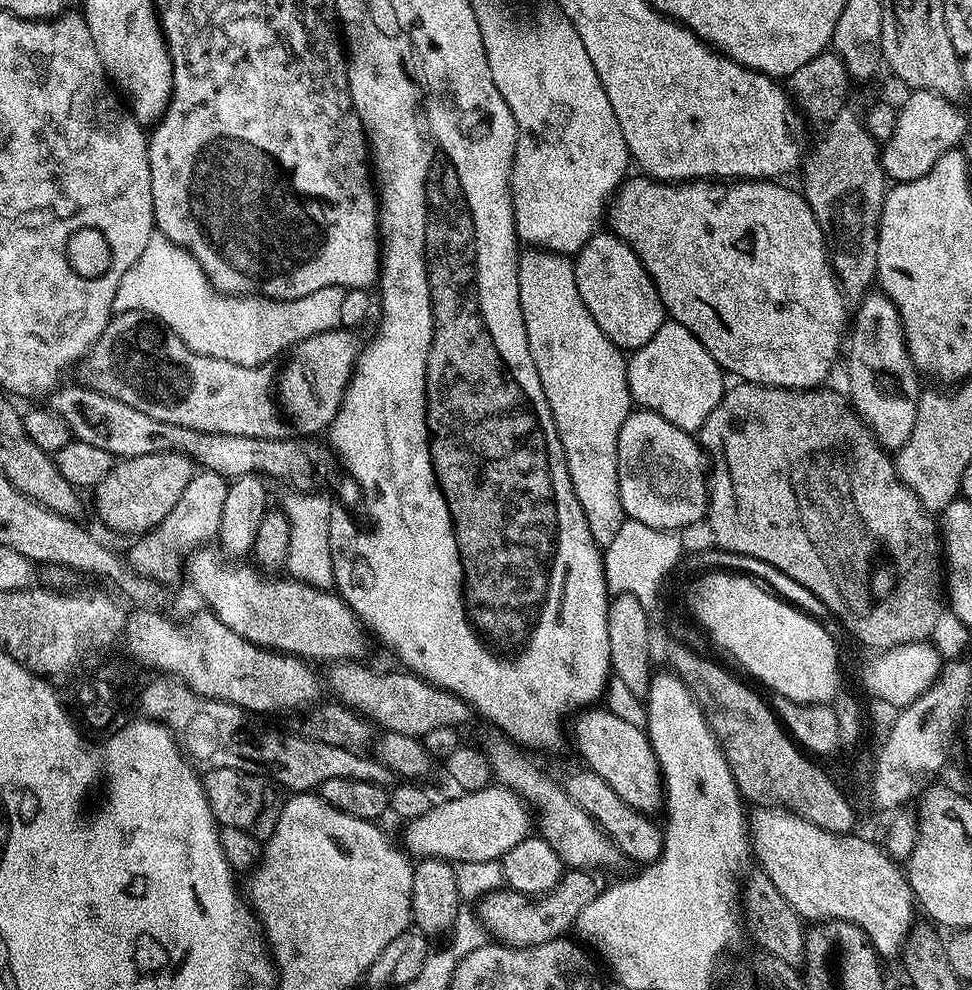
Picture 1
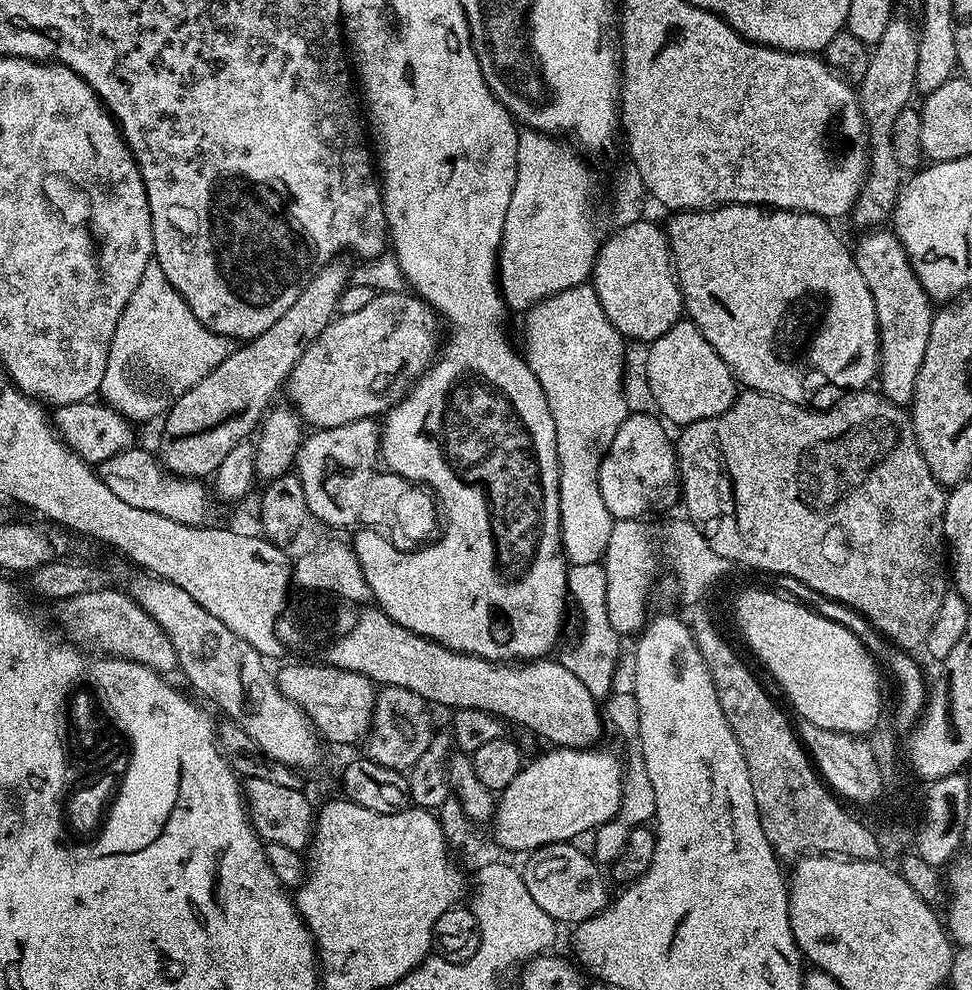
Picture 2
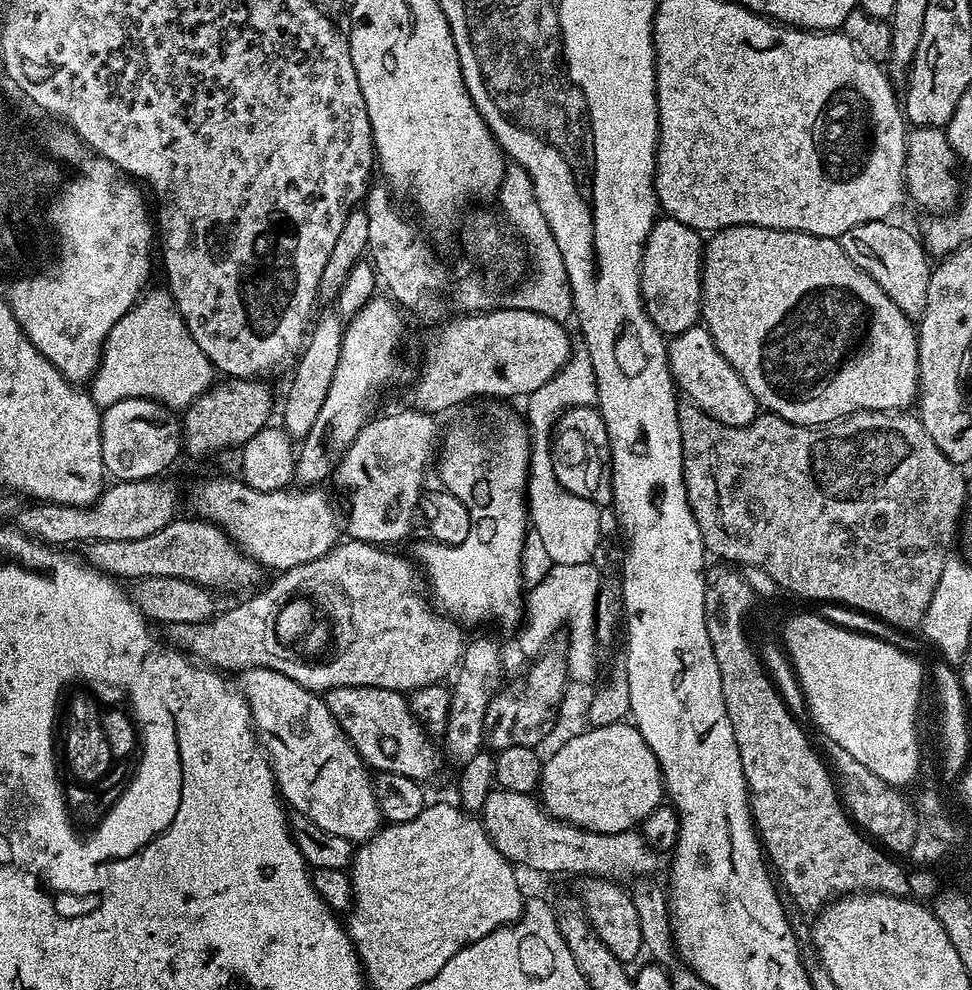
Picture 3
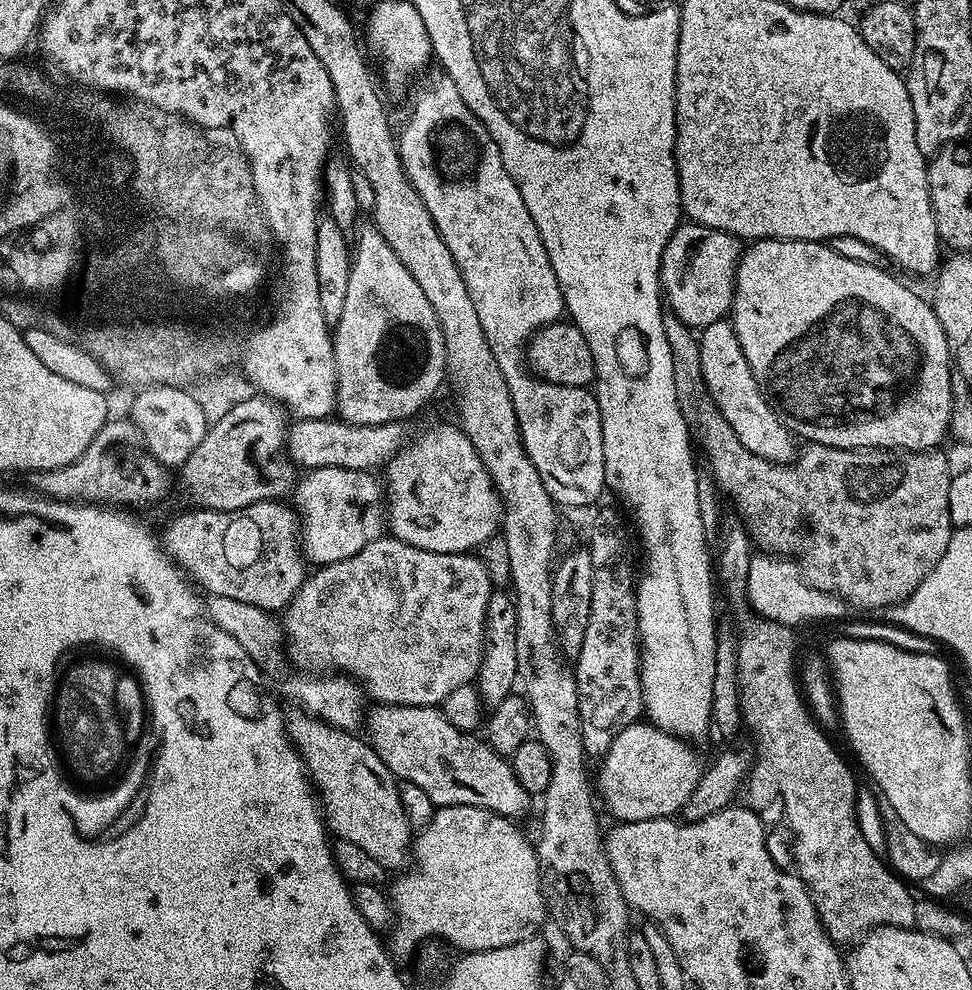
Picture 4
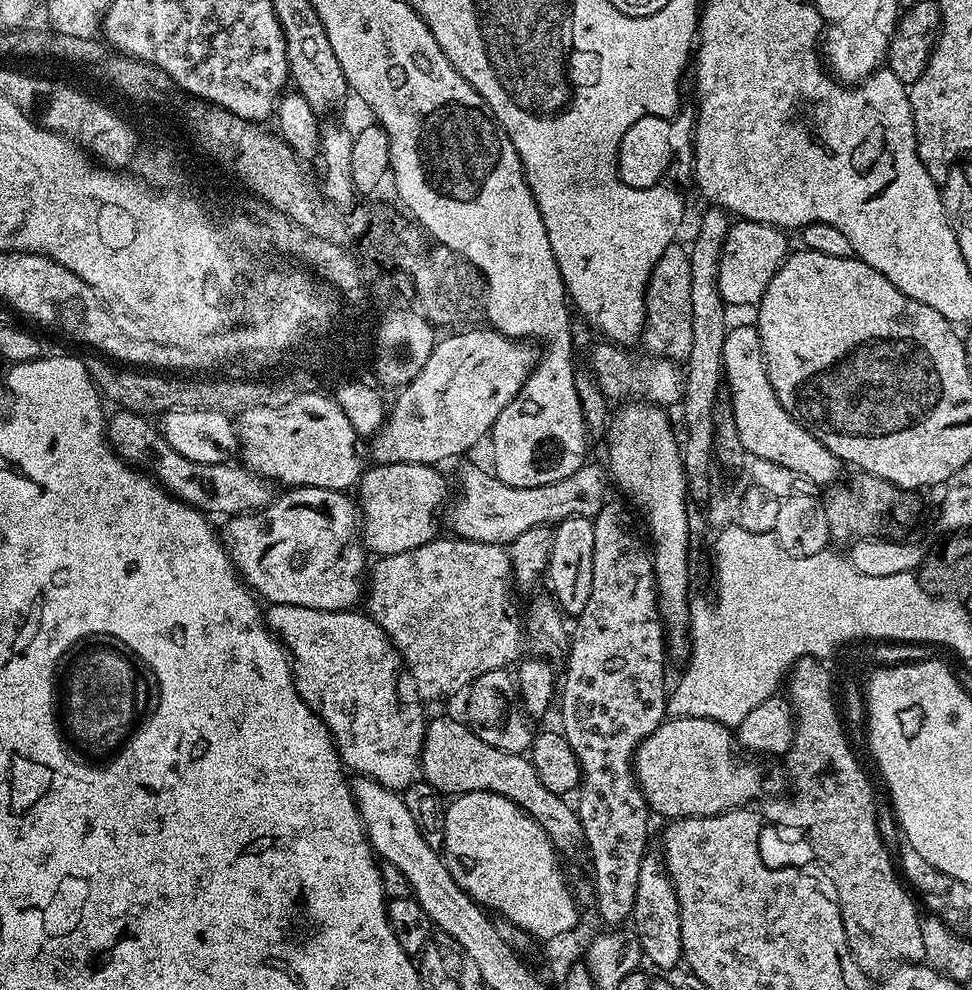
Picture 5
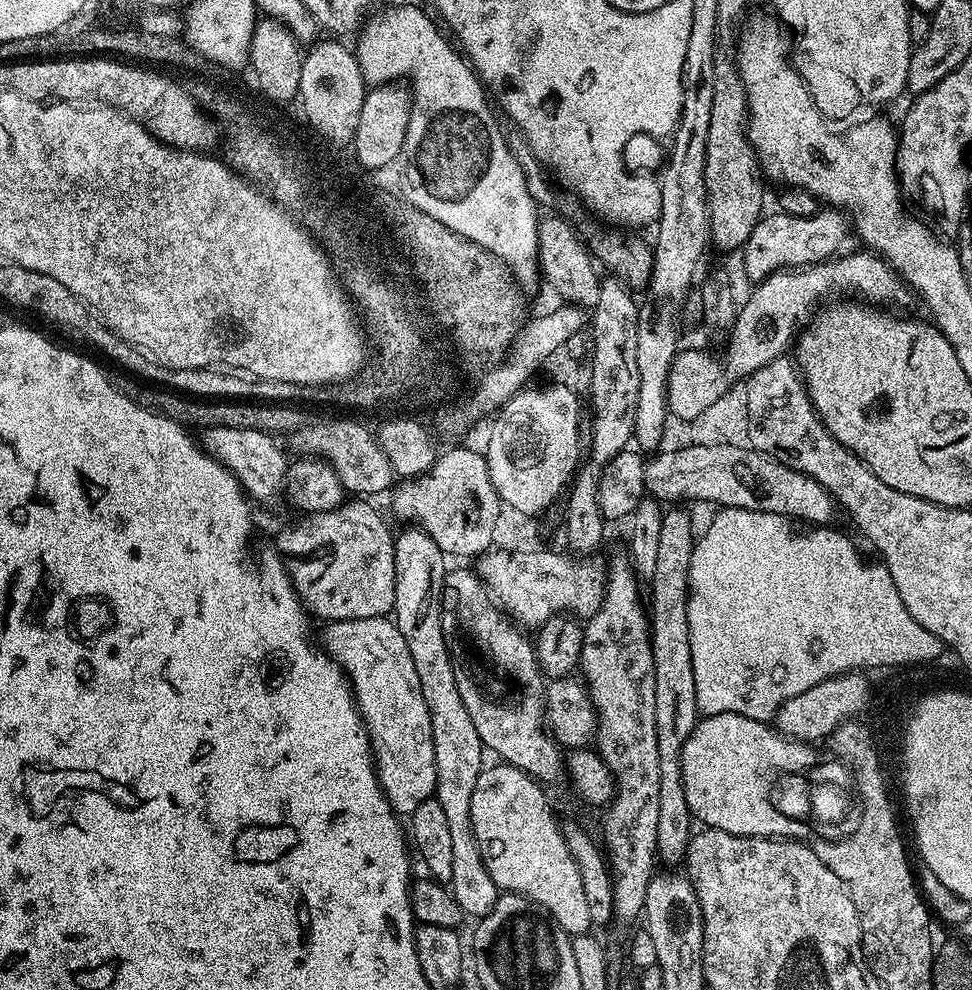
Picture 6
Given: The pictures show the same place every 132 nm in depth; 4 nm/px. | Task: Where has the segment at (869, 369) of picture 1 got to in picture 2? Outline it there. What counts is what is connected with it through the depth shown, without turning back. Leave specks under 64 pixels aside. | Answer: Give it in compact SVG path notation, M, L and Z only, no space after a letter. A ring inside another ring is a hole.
M872 230L854 248L856 271L862 274L864 286L870 290L872 312L878 318L880 331L879 391L887 400L901 406L911 405L916 392L918 370L926 342L930 342L930 326L934 315L933 301L928 299L908 261L908 255L896 233L891 230Z

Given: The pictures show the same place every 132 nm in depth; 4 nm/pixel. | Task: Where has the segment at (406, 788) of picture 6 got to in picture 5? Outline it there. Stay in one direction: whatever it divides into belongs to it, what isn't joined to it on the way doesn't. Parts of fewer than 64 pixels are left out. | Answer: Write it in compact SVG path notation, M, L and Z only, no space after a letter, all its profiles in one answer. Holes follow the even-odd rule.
M268 604L266 608L266 623L269 632L275 634L280 643L284 645L284 651L292 665L292 681L302 702L306 704L319 718L328 732L332 735L332 742L336 745L336 753L340 756L340 762L345 769L361 776L369 776L374 782L378 782L384 788L403 790L417 779L420 772L420 752L424 749L424 730L426 727L426 716L418 709L403 708L400 705L400 696L396 693L396 675L402 672L402 661L396 647L388 641L388 635L378 627L371 616L360 610L345 610L342 612L331 612L330 610L314 610L310 606L290 606L289 604Z

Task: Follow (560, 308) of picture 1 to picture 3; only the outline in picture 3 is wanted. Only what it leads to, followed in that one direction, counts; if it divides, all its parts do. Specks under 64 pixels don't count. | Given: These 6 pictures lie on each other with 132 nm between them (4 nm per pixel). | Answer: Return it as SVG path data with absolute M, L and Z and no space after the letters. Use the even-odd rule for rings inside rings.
M577 347L566 366L562 366L562 370L558 370L558 374L554 374L546 386L538 386L538 390L526 397L526 404L528 442L532 445L528 463L528 515L531 531L534 536L536 532L552 564L586 563L595 557L596 547L600 544L601 509L594 501L578 497L560 485L554 463L554 429L565 410L596 404L594 366L588 357L587 348Z

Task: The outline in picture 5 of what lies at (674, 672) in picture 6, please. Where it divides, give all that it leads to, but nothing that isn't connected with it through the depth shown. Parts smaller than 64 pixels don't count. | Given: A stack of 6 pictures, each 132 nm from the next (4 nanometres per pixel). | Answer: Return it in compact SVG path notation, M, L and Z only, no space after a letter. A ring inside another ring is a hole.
M649 850L644 853L642 866L638 870L638 894L634 898L634 910L630 917L631 931L641 946L643 959L656 968L681 967L684 951L682 950L682 922L680 907L672 879L662 863L659 851Z

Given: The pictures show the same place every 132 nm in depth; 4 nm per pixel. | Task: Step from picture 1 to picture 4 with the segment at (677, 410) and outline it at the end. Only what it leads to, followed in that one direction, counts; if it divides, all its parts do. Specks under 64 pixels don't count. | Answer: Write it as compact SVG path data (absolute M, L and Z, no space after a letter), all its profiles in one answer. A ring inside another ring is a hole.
M727 319L714 322L702 329L698 339L700 342L700 369L704 385L714 406L718 406L722 418L726 418L726 422L730 422L730 430L734 430L734 434L738 434L738 442L742 442L742 446L746 446L746 450L750 450L750 454L754 454L758 458L766 458L775 464L792 463L798 455L797 437L789 432L787 426L777 418L776 411L768 404L768 400L762 398L760 384L754 378L750 362L746 362L746 354L738 342L738 334L734 334L732 323Z

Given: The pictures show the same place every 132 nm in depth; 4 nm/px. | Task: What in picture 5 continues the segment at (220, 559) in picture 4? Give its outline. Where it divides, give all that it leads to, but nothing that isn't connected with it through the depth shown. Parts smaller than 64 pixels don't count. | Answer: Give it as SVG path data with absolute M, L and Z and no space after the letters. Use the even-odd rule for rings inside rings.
M289 488L281 493L257 512L244 512L223 521L222 543L240 579L268 604L310 606L331 612L355 609L366 588L366 549L358 527L357 501L351 500L348 492L325 488Z

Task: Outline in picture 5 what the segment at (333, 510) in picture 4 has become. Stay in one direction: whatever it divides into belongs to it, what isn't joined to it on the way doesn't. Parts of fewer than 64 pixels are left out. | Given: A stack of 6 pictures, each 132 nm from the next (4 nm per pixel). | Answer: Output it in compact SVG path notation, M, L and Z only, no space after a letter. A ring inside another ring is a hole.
M373 463L365 467L358 485L358 512L362 517L362 543L369 553L376 552L377 557L402 554L437 539L436 511L439 508L441 511L450 492L450 484L448 488L447 482L440 477L440 471L439 467L430 464Z

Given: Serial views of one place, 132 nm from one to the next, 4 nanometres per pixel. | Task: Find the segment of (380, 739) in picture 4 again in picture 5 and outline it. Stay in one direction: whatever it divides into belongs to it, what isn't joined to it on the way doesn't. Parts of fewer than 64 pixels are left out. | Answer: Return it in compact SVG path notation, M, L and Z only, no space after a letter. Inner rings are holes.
M440 716L437 720L429 719L424 730L424 749L420 752L420 772L423 779L441 794L459 794L462 792L493 792L502 794L502 798L510 798L546 834L555 844L557 853L565 861L584 858L587 844L581 820L575 807L567 804L565 797L551 790L546 790L538 770L527 755L506 754L506 750L498 750L482 738L472 733L467 723L451 720L448 716Z

